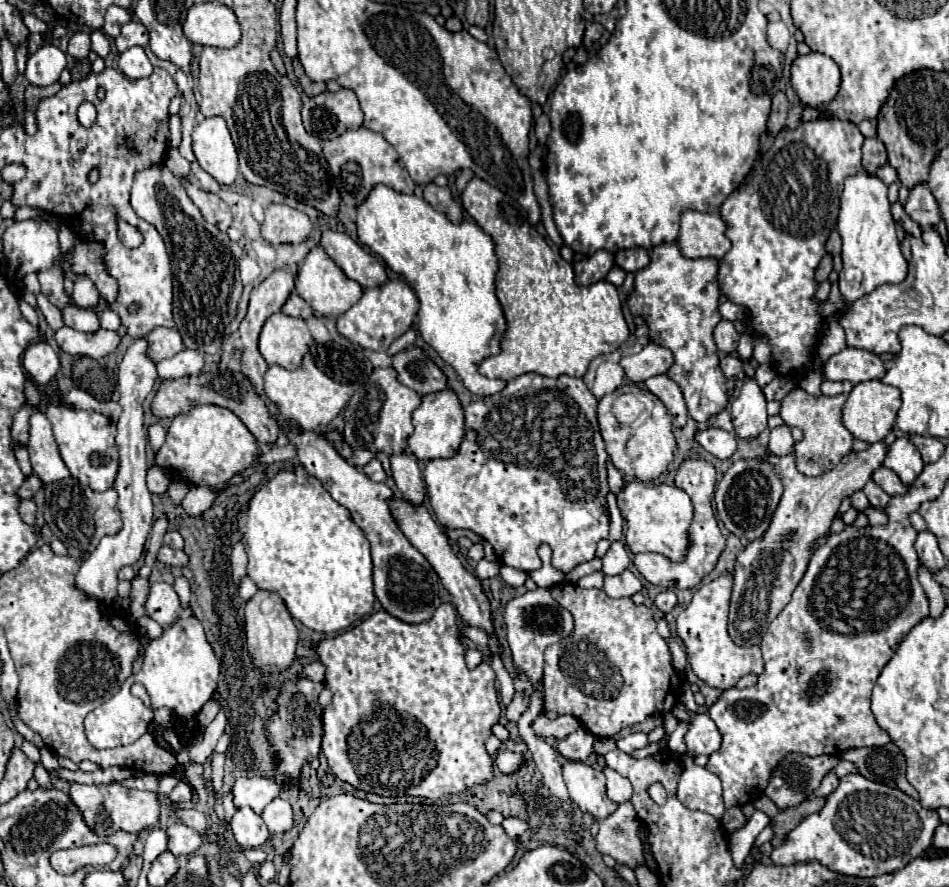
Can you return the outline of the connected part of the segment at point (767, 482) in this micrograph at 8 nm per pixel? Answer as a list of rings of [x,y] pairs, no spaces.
[[[736,460],[720,480],[714,500],[718,516],[724,522],[724,526],[738,538],[752,542],[760,538],[768,528],[780,496],[782,496],[780,476],[776,476],[776,470],[772,468],[772,464],[768,464],[768,460]]]

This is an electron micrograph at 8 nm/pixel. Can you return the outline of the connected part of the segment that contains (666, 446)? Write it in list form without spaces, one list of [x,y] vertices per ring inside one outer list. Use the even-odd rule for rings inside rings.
[[[626,384],[626,386],[620,386],[618,390],[614,390],[612,394],[606,394],[600,402],[598,402],[598,424],[600,424],[600,432],[602,432],[602,438],[606,442],[606,452],[610,454],[610,460],[614,462],[614,466],[630,476],[630,478],[636,478],[636,480],[642,480],[642,482],[648,482],[648,480],[654,480],[658,478],[662,472],[666,472],[668,464],[672,462],[674,458],[674,450],[676,450],[676,442],[674,442],[674,434],[672,434],[672,418],[668,414],[668,410],[664,408],[664,404],[650,394],[650,398],[654,400],[654,410],[652,410],[652,416],[650,416],[650,422],[644,422],[640,426],[624,426],[620,424],[610,406],[612,406],[612,400],[618,398],[620,394],[624,392],[644,392],[642,388],[634,386],[634,384]]]

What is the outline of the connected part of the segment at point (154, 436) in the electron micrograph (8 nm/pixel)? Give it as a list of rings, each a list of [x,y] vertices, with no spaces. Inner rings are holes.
[[[160,424],[148,426],[148,436],[150,436],[150,446],[156,452],[164,444],[164,426],[160,426]]]

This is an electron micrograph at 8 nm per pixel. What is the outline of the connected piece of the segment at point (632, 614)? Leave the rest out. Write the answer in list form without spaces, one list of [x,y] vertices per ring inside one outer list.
[[[572,582],[568,584],[560,584],[560,586],[552,586],[550,588],[550,594],[552,598],[562,606],[566,608],[572,618],[574,618],[574,630],[564,638],[560,640],[560,644],[552,644],[546,648],[544,652],[544,708],[546,710],[552,710],[556,714],[570,714],[574,718],[578,718],[586,728],[588,732],[592,732],[594,736],[598,738],[612,738],[614,734],[618,734],[622,728],[626,726],[632,726],[632,724],[638,724],[638,722],[644,722],[648,716],[664,716],[668,714],[676,702],[680,700],[680,688],[682,688],[682,680],[680,676],[676,674],[676,670],[672,668],[672,656],[670,656],[670,650],[668,650],[668,644],[664,638],[660,638],[660,634],[656,632],[656,620],[652,616],[652,610],[644,604],[634,604],[632,598],[608,598],[602,590],[584,590]]]

